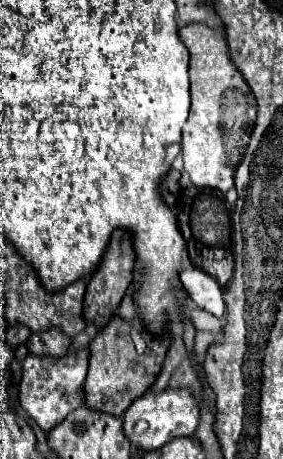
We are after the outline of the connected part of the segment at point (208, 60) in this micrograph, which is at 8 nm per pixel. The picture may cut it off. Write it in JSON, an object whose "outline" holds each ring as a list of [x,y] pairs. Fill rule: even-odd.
{"outline":[[[191,23],[179,29],[179,37],[189,49],[189,79],[191,79],[191,111],[183,129],[183,161],[185,173],[197,187],[227,191],[233,187],[235,167],[249,145],[251,129],[257,119],[255,97],[243,75],[229,59],[225,27],[209,27]]]}

